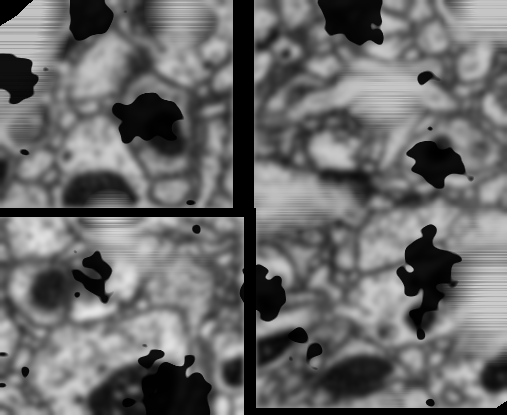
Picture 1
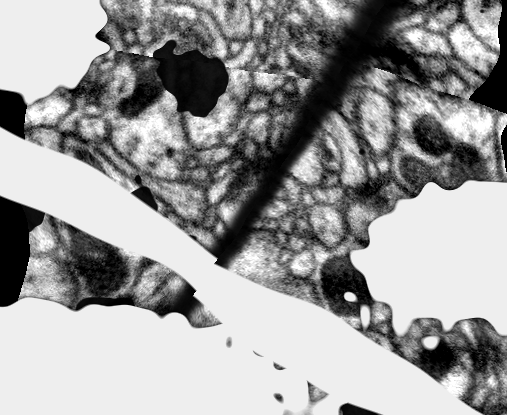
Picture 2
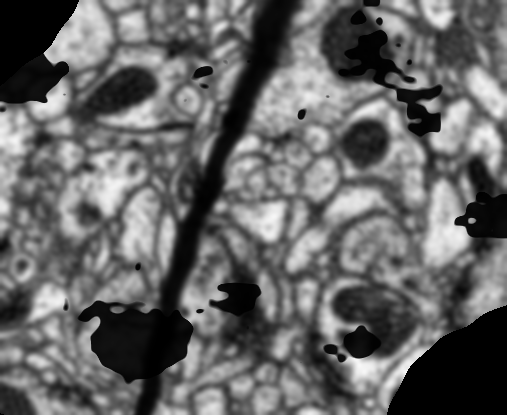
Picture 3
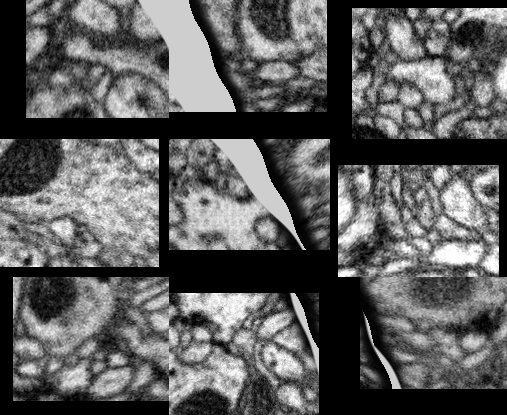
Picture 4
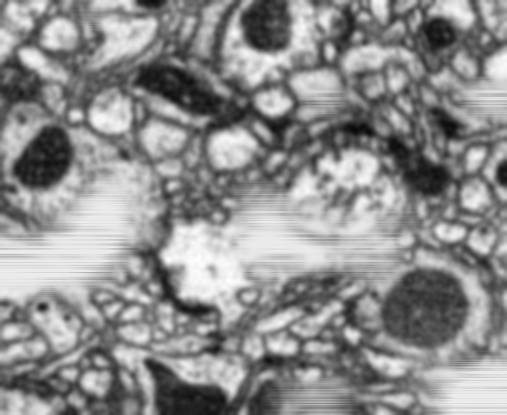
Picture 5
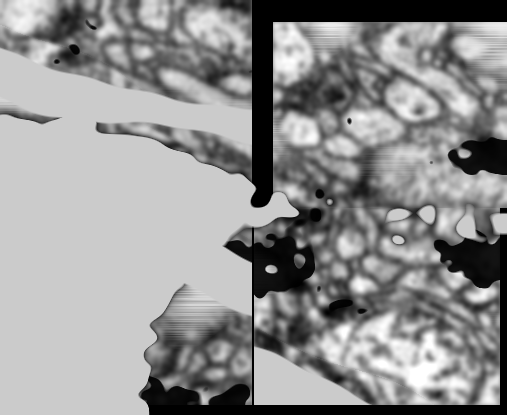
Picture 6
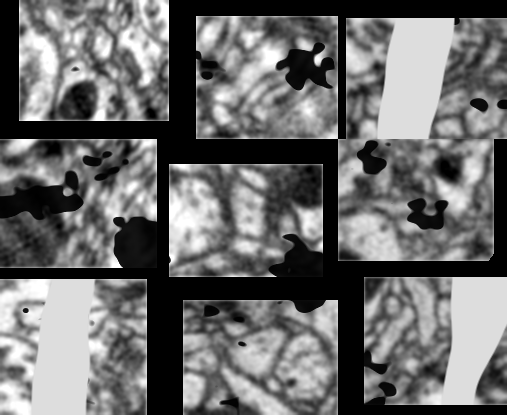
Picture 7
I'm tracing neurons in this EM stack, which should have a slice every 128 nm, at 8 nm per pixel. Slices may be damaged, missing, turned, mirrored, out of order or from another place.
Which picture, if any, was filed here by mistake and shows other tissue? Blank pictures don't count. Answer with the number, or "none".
none

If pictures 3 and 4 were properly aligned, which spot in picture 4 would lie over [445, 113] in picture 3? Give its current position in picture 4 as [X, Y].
[100, 36]

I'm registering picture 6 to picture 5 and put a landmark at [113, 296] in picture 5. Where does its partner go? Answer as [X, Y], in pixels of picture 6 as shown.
[130, 41]

